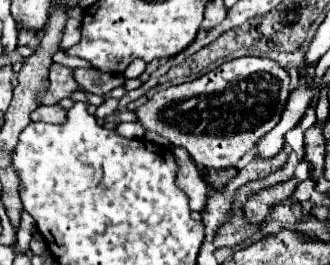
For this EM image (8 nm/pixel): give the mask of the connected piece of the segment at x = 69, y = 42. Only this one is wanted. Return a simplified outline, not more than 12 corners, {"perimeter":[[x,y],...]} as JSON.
{"perimeter":[[68,19],[60,49],[70,49],[80,41],[80,19]]}

